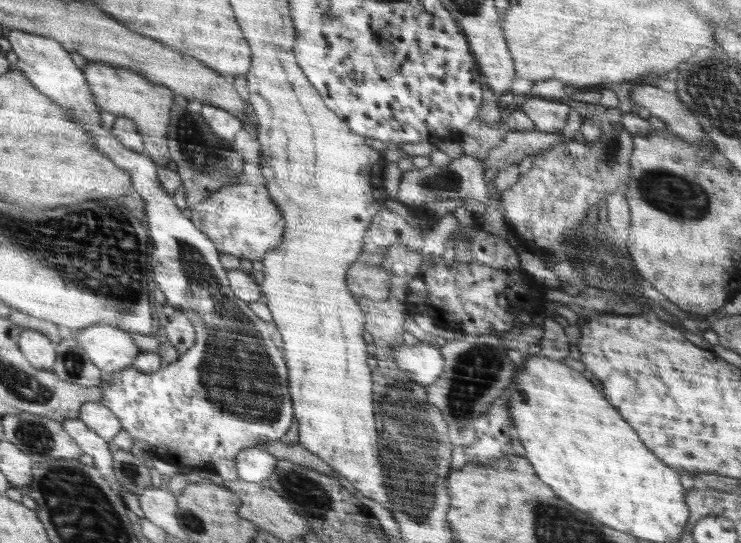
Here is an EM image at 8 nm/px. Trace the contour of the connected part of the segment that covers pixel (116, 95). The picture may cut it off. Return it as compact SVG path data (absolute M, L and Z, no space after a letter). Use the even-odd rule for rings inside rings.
M91 63L84 68L86 84L98 107L116 116L126 116L137 124L144 137L144 153L157 164L165 166L171 161L169 151L169 124L173 107L172 94L166 85L160 86L144 76L141 71L118 66L105 66L103 63Z

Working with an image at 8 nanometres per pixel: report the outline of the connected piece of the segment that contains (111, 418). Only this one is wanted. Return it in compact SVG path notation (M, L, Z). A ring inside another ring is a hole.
M102 402L86 403L81 408L79 420L108 442L121 430L121 421Z

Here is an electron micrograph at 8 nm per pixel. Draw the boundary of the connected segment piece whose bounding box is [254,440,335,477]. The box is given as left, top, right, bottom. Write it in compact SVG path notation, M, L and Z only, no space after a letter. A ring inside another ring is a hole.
M278 440L274 443L257 444L254 447L258 447L262 449L262 451L270 453L277 459L286 460L293 464L310 468L311 470L320 472L321 474L335 477L331 467L326 462L323 462L320 457L314 456L312 452L298 444L287 445Z

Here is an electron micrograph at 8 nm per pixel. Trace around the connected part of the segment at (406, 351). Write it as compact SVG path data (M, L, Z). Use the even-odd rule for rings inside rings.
M419 341L414 346L402 344L392 350L397 365L410 375L410 380L423 387L431 385L444 370L444 357L436 343Z

